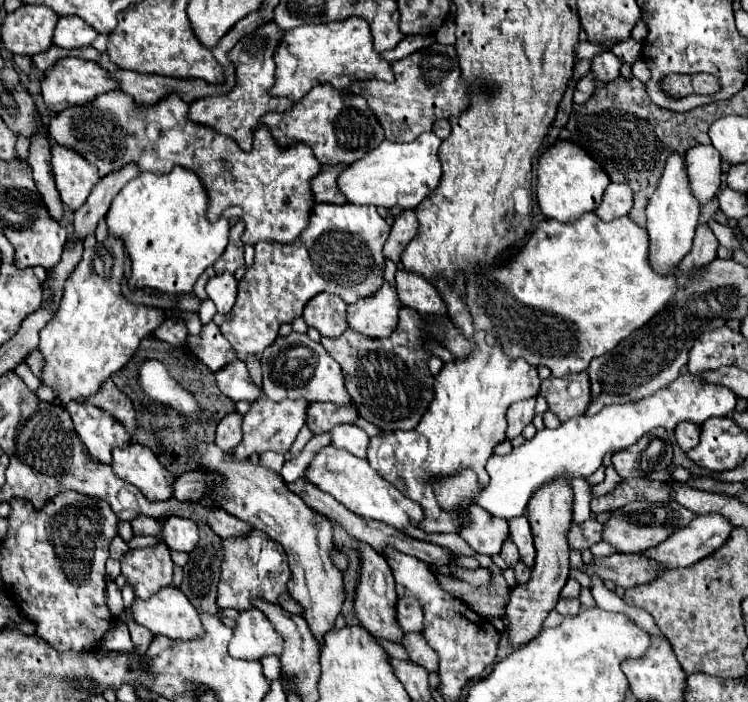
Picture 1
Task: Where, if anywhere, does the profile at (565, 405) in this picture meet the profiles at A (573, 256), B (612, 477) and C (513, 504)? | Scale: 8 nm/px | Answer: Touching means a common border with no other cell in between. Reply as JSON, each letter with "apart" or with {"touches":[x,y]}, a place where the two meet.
{"A":{"touches":[568,374]},"B":"apart","C":{"touches":[572,417]}}

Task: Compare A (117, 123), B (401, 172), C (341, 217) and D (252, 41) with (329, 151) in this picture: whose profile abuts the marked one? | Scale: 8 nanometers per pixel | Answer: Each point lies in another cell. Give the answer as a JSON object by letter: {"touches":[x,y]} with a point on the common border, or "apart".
{"A":{"touches":[292,142]},"B":{"touches":[367,153]},"C":"apart","D":{"touches":[263,115]}}

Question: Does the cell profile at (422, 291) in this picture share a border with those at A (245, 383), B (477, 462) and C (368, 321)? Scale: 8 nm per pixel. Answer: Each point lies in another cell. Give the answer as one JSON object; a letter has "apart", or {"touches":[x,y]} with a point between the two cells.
{"A":"apart","B":{"touches":[441,298]},"C":{"touches":[398,294]}}

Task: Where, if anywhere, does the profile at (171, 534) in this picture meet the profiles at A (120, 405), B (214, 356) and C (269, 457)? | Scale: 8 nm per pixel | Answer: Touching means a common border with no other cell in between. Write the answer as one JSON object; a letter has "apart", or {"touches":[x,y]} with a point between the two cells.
{"A":"apart","B":"apart","C":"apart"}

